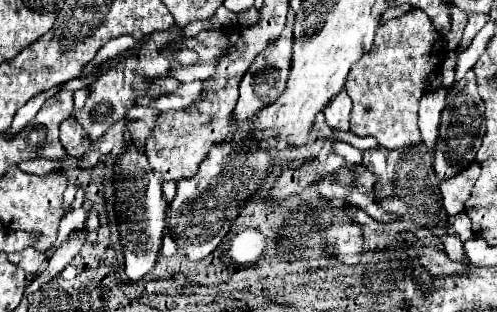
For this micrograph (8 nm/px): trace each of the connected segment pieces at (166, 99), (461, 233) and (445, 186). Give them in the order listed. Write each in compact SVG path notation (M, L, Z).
M203 82L181 84L175 92L159 96L159 98L151 104L151 108L157 108L157 110L161 110L161 112L165 112L165 110L179 110L179 108L189 108L193 102L197 102L197 98L201 98L201 90L203 90Z
M459 212L453 220L453 230L457 232L457 236L461 238L461 242L467 242L469 238L473 238L473 230L471 230L471 222L469 216L465 212Z
M473 166L473 170L461 170L457 172L457 176L451 176L441 182L439 190L443 194L445 210L449 216L455 216L459 210L465 210L465 202L477 178L479 178L479 168Z

